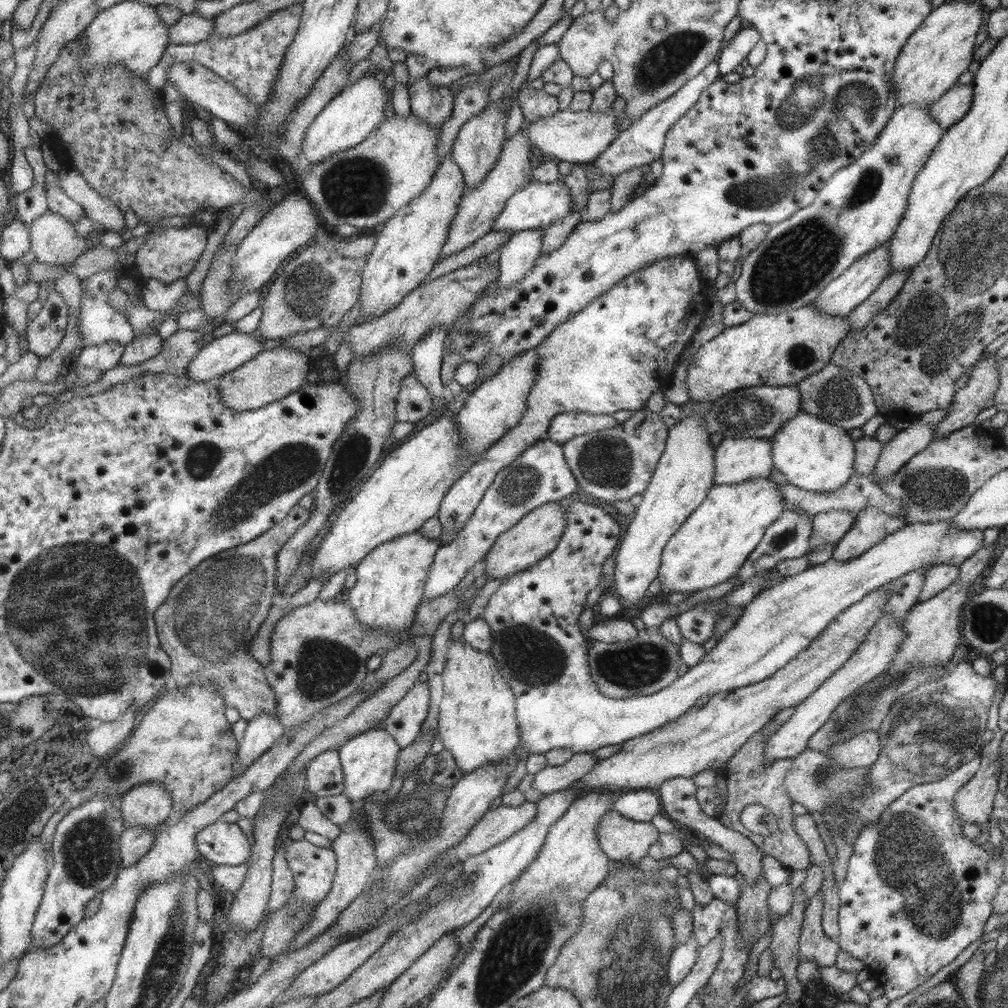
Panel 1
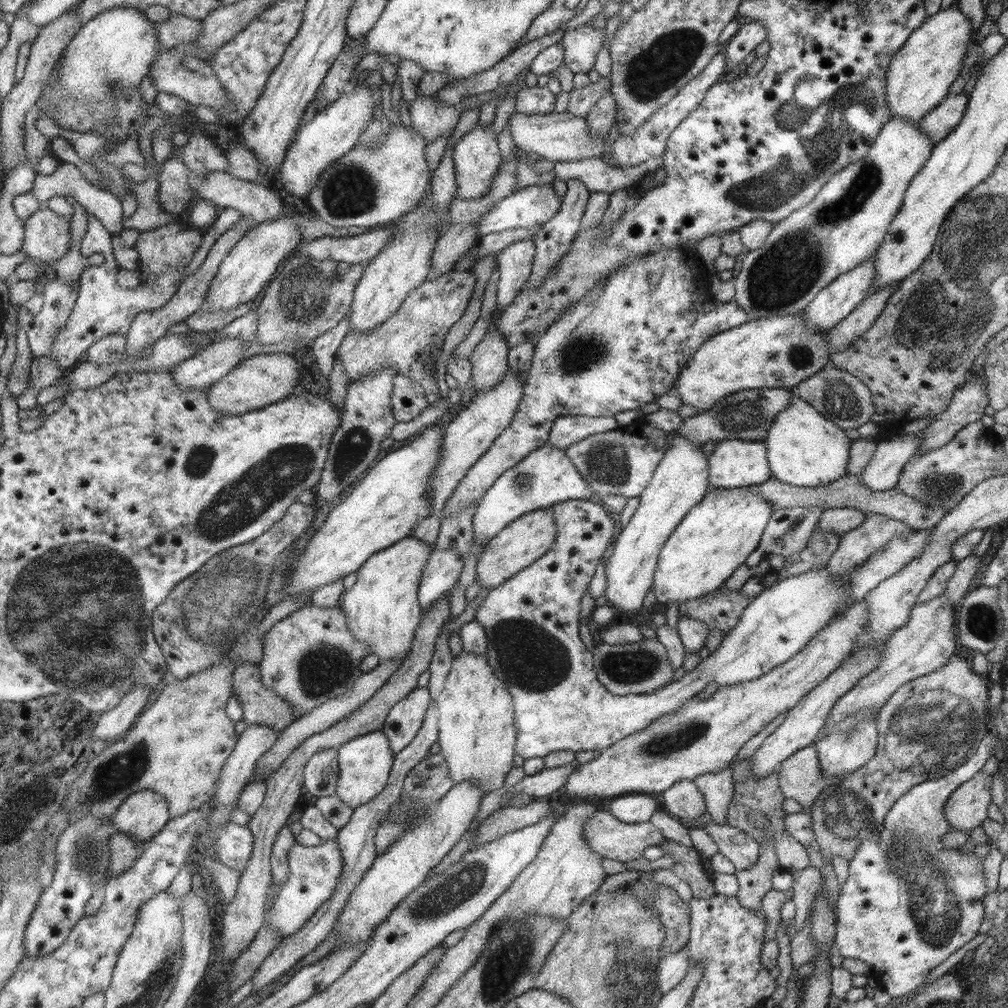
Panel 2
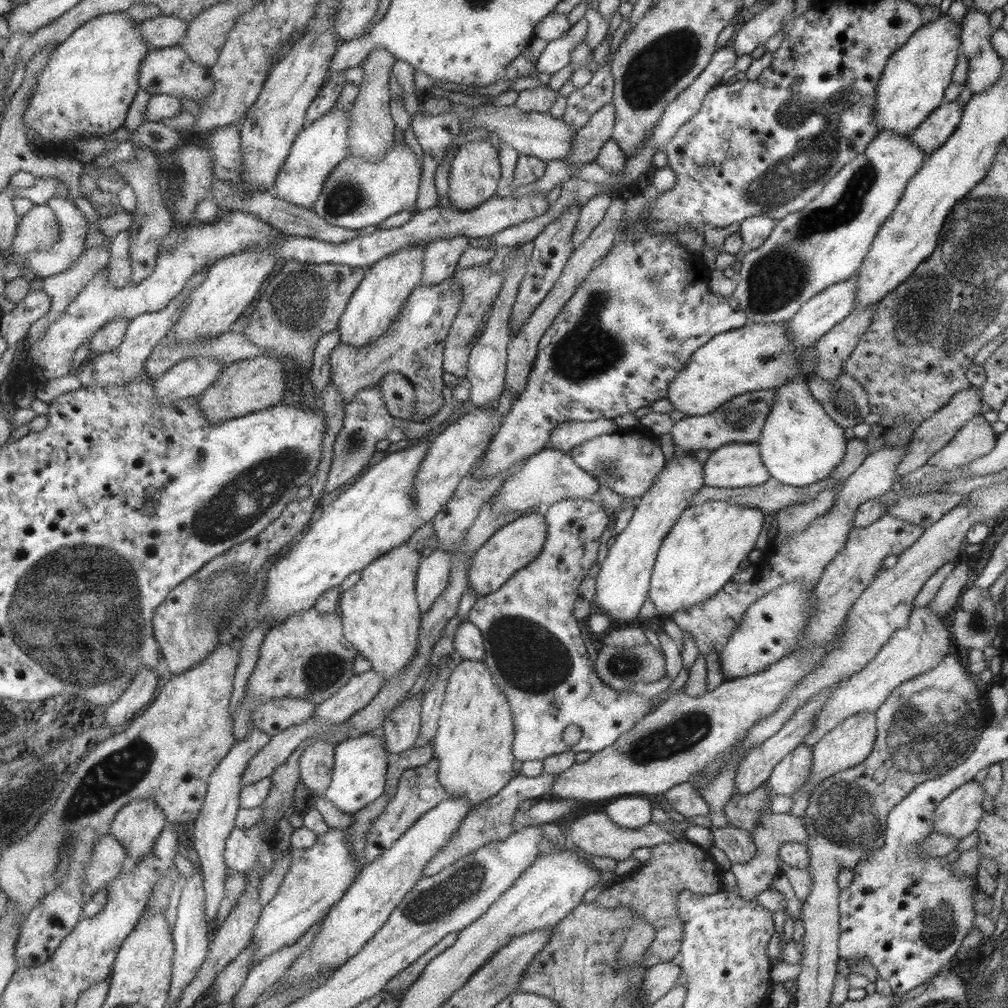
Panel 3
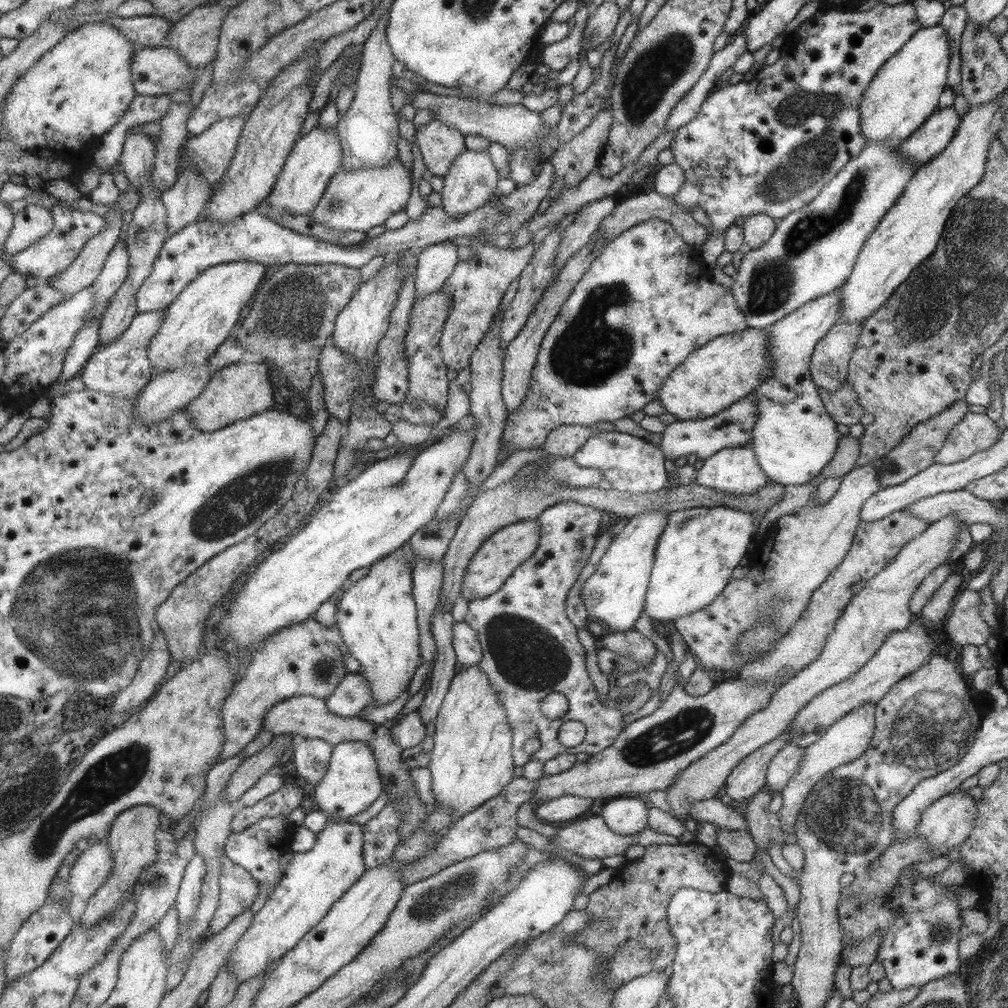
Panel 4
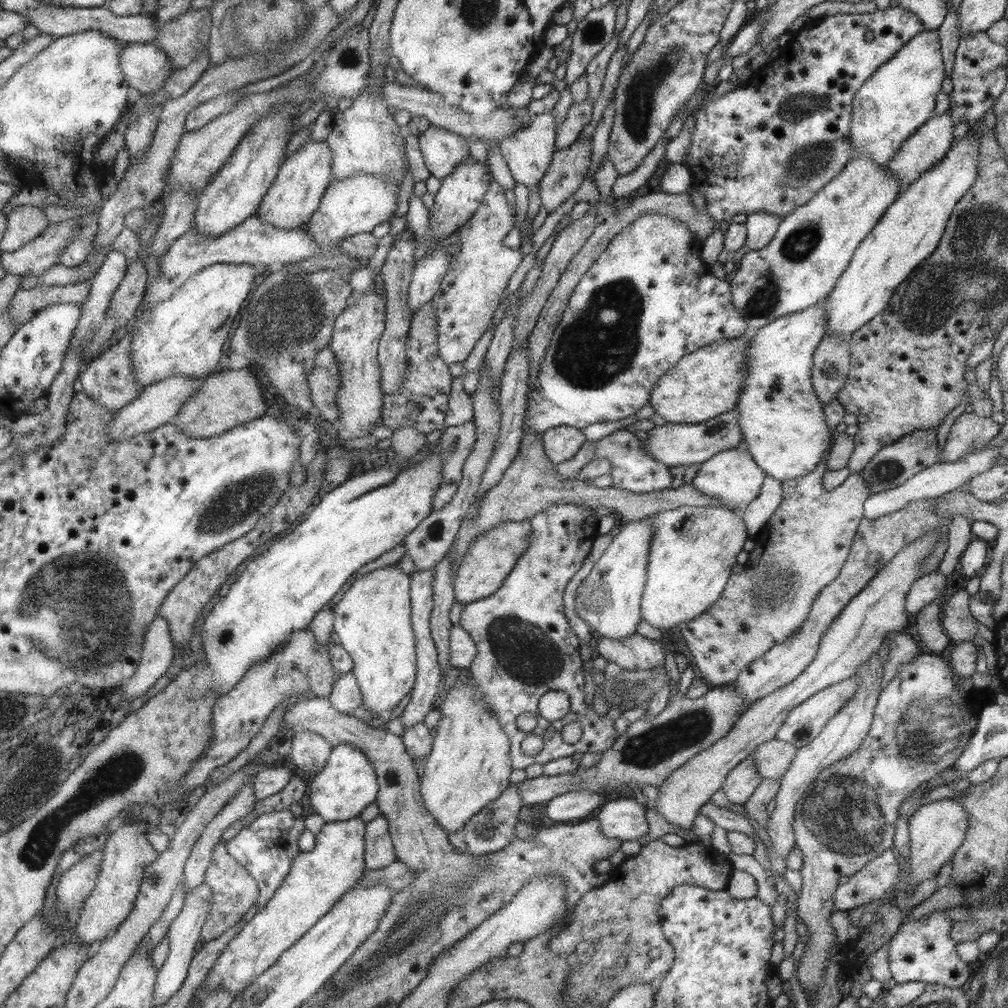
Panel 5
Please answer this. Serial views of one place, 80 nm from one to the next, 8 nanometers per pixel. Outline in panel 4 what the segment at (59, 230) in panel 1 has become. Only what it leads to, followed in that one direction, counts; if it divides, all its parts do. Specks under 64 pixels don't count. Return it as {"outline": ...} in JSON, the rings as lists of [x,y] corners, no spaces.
{"outline":[[[29,204],[14,214],[13,226],[1,249],[9,255],[17,254],[49,234],[52,226],[50,210],[45,206]]]}

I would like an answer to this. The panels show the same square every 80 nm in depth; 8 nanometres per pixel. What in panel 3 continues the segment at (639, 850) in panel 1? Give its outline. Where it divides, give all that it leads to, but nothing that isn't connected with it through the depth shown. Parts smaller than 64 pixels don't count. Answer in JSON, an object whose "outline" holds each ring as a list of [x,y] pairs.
{"outline":[[[603,811],[591,812],[576,818],[570,825],[569,831],[565,833],[565,839],[569,839],[571,844],[579,849],[583,855],[587,854],[595,856],[607,856],[616,861],[625,860],[631,856],[632,850],[641,848],[642,846],[652,847],[664,842],[675,841],[673,835],[669,835],[665,830],[657,827],[655,823],[649,821],[645,826],[637,830],[627,830],[615,826],[614,822],[610,820],[607,813]]]}

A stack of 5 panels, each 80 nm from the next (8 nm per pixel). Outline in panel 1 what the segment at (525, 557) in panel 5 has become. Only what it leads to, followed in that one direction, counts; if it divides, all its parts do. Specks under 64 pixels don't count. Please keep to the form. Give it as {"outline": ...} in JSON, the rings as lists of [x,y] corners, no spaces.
{"outline":[[[576,497],[570,499],[565,502],[564,507],[564,515],[566,518],[566,525],[561,538],[559,539],[559,543],[555,546],[553,551],[550,551],[541,561],[537,562],[535,565],[531,565],[527,568],[527,570],[523,570],[523,572],[519,572],[519,574],[515,574],[508,578],[505,584],[501,584],[497,591],[491,595],[489,600],[487,600],[486,606],[481,610],[479,616],[481,620],[489,626],[489,634],[492,638],[491,653],[494,656],[494,661],[496,662],[496,667],[500,670],[501,678],[505,680],[507,686],[511,690],[514,695],[514,707],[516,712],[516,721],[518,722],[518,727],[520,730],[520,750],[527,749],[529,753],[543,753],[547,749],[569,749],[573,752],[583,751],[591,753],[593,750],[597,750],[597,748],[601,748],[602,746],[609,746],[609,744],[621,744],[625,740],[629,740],[630,738],[635,738],[637,736],[641,736],[642,734],[647,734],[647,732],[651,732],[657,728],[661,728],[661,726],[665,726],[668,722],[672,720],[677,720],[682,714],[685,714],[687,710],[689,710],[692,706],[695,705],[695,701],[701,697],[711,697],[713,694],[731,691],[734,689],[743,688],[745,686],[749,686],[751,684],[760,682],[765,678],[771,677],[774,672],[777,672],[782,666],[785,666],[787,662],[789,662],[792,658],[795,658],[799,652],[806,649],[806,646],[809,646],[809,643],[817,638],[817,636],[825,630],[825,628],[835,619],[843,610],[852,606],[854,602],[861,601],[861,598],[865,597],[865,594],[869,594],[873,590],[882,587],[883,585],[887,585],[891,583],[891,581],[895,581],[895,579],[908,574],[909,571],[915,571],[921,569],[921,566],[929,566],[929,565],[951,565],[958,566],[963,563],[963,561],[967,561],[969,557],[971,557],[974,553],[977,553],[983,545],[983,531],[979,529],[967,530],[967,529],[958,529],[953,525],[950,525],[947,521],[935,521],[935,522],[914,522],[913,524],[906,524],[903,528],[892,532],[891,534],[887,534],[881,539],[881,542],[877,542],[876,545],[871,547],[869,550],[865,550],[865,553],[861,554],[861,556],[857,558],[853,558],[853,560],[849,560],[849,562],[835,562],[833,558],[829,558],[827,562],[823,562],[823,564],[813,565],[807,567],[800,574],[795,574],[795,576],[789,576],[785,578],[785,581],[765,590],[761,593],[758,593],[748,604],[743,608],[741,616],[739,619],[734,622],[733,628],[731,628],[726,634],[720,636],[715,644],[715,647],[709,650],[709,652],[705,653],[705,656],[701,659],[701,662],[698,662],[695,666],[688,667],[688,670],[685,671],[683,676],[679,676],[670,686],[663,688],[660,692],[655,692],[655,694],[651,694],[650,696],[637,696],[631,697],[627,699],[611,699],[606,698],[595,683],[591,681],[591,675],[588,673],[587,668],[587,649],[589,643],[587,639],[581,635],[581,630],[579,630],[578,626],[578,618],[581,612],[584,610],[583,603],[585,602],[585,597],[587,593],[593,590],[596,586],[599,585],[599,576],[601,576],[601,566],[605,562],[606,558],[613,556],[616,552],[617,545],[619,545],[619,536],[621,536],[621,530],[616,523],[616,520],[613,519],[607,512],[604,512],[598,504],[589,504],[589,502],[578,500]]]}

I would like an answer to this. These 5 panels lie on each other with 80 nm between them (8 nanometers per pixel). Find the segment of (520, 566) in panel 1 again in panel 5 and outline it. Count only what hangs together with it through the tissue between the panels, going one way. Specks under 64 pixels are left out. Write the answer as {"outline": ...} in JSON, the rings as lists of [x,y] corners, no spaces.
{"outline":[[[528,520],[519,522],[500,522],[491,530],[484,532],[469,543],[465,551],[465,557],[459,562],[457,573],[452,577],[454,598],[461,604],[469,604],[481,598],[489,597],[495,590],[498,590],[509,574],[517,559],[523,555],[525,547],[529,545],[530,524]]]}

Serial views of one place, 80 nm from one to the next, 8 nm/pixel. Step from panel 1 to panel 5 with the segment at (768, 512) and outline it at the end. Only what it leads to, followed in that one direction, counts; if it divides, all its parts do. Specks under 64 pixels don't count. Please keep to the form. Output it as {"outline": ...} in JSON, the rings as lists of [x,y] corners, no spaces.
{"outline":[[[719,505],[679,506],[647,516],[654,526],[640,616],[653,628],[669,630],[703,614],[719,598],[731,576],[736,556],[749,534],[739,512]]]}

